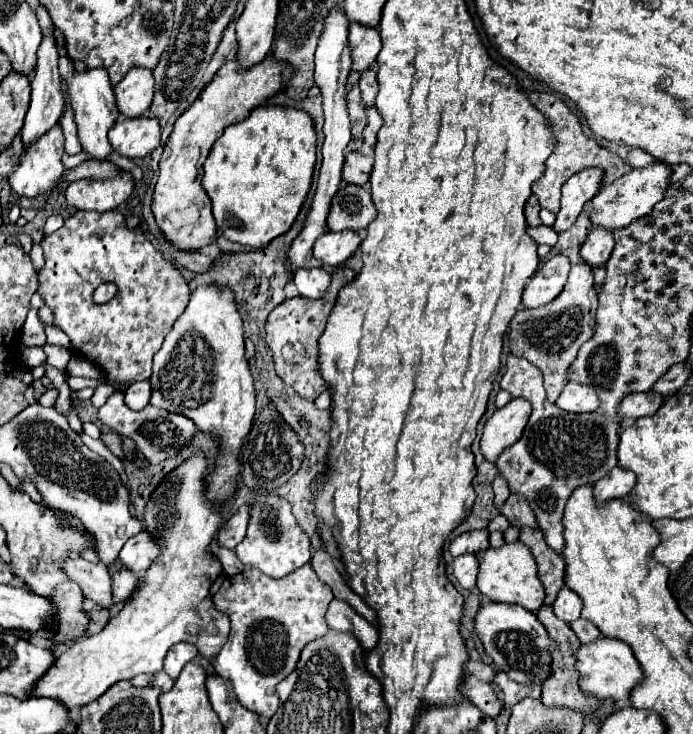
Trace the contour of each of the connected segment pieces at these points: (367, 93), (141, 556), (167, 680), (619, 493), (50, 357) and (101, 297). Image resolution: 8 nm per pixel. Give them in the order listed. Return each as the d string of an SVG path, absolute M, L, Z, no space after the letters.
M372 68L362 72L362 76L360 76L360 92L362 92L362 102L366 106L374 106L374 98L376 98L376 72Z
M140 530L136 536L132 536L122 552L118 562L122 566L126 566L132 572L146 572L150 568L150 564L158 558L158 554L162 552L162 544L158 538L154 538L150 532Z
M158 672L158 674L154 674L154 678L150 680L150 684L148 684L148 686L158 686L162 692L166 692L166 690L170 690L170 688L172 688L172 684L174 684L174 680L172 680L168 674Z
M616 466L614 470L610 470L610 474L602 480L598 480L592 490L594 490L594 498L598 502L598 506L604 506L606 502L614 500L614 498L626 498L630 496L632 488L634 488L636 476L620 466Z
M47 343L42 347L42 349L46 354L47 363L52 364L56 370L60 370L60 372L64 374L64 372L66 372L66 366L68 366L68 358L70 358L72 354L62 346L55 346Z
M102 284L102 286L96 288L96 292L93 294L93 300L94 302L98 302L98 304L104 304L104 302L108 302L114 294L116 294L116 286L114 286L114 284Z

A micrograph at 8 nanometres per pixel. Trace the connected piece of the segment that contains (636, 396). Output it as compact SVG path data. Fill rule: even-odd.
M648 390L648 392L632 392L628 394L620 406L618 406L618 414L622 418L630 418L630 420L636 420L640 416L650 416L654 414L660 404L662 404L662 394L654 392L654 390Z

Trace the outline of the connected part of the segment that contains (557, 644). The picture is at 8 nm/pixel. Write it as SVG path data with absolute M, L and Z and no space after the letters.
M542 606L536 612L536 616L542 622L542 626L546 628L550 640L554 642L552 650L550 650L552 652L552 674L542 684L542 698L540 698L542 704L544 706L554 706L554 708L556 706L566 706L566 708L572 708L572 710L578 710L578 712L588 712L590 708L598 708L600 702L594 696L582 692L580 686L578 686L578 680L576 680L578 672L574 670L574 656L572 654L574 654L574 650L578 650L578 644L580 644L578 636L572 632L572 628L566 622L556 618L556 614L552 612L552 606Z

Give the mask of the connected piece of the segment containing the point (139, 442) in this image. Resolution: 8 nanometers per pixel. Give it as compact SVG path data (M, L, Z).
M114 392L108 402L98 410L98 418L108 426L112 428L114 432L122 434L122 436L128 436L136 442L136 448L144 454L144 458L150 462L150 464L160 464L168 458L174 458L196 434L196 426L194 422L190 422L186 416L182 414L172 414L168 410L162 410L162 408L154 408L154 406L146 406L142 410L130 410L126 404L124 404L124 394L122 392Z

